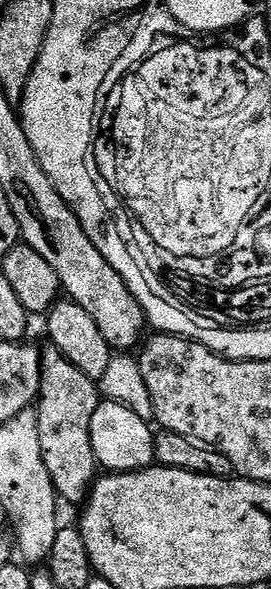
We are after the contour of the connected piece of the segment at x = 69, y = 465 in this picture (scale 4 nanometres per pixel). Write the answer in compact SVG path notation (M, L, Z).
M49 344L43 345L40 353L42 375L36 403L38 423L40 424L40 456L44 456L44 468L48 468L48 476L52 480L59 499L63 503L78 502L77 504L82 504L90 497L90 487L94 485L96 475L100 470L98 461L95 460L92 452L92 436L90 435L92 415L96 412L100 401L100 386L95 379L84 376L84 372L80 372L80 368L76 368L76 364L72 364L56 347Z

